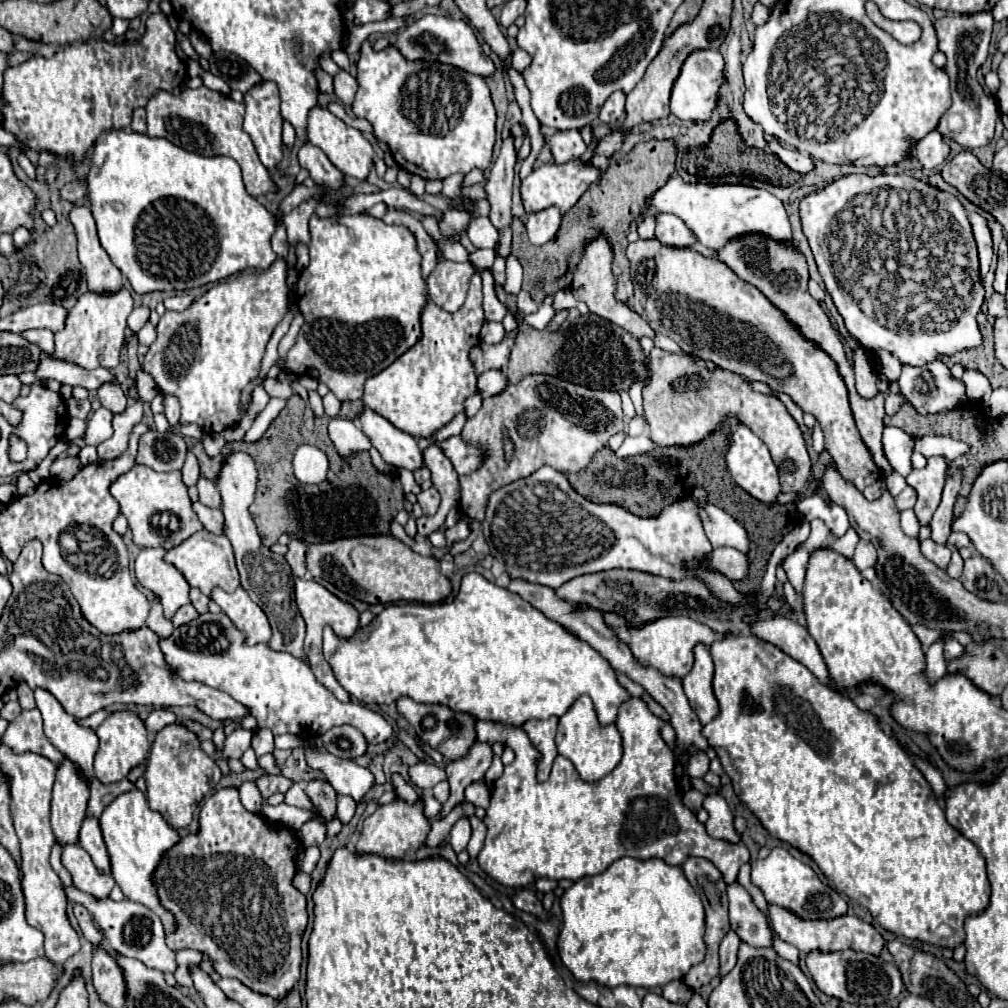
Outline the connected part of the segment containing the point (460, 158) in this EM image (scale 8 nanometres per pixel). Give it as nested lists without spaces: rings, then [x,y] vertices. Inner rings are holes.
[[[363,45],[356,67],[359,89],[351,109],[357,117],[365,117],[371,123],[373,135],[389,145],[391,155],[401,169],[423,179],[445,179],[451,173],[469,173],[475,167],[489,167],[495,145],[495,109],[483,77],[469,75],[453,65],[437,65],[421,59],[409,61],[395,45],[389,45],[383,51]]]

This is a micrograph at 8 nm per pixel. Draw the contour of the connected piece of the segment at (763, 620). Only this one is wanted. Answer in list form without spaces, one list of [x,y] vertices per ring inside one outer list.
[[[767,609],[761,611],[753,623],[753,635],[759,639],[777,645],[783,653],[791,655],[795,661],[803,663],[823,685],[831,685],[829,671],[825,659],[809,635],[805,627],[787,619],[787,617],[773,617]]]

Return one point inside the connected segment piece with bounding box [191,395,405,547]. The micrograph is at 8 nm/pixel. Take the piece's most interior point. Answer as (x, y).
(281, 504)

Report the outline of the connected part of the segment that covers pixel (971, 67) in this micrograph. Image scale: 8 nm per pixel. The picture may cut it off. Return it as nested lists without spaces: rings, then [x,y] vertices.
[[[989,11],[973,15],[951,15],[951,17],[947,15],[935,21],[939,49],[947,55],[947,63],[943,69],[951,79],[951,99],[953,99],[951,107],[941,117],[937,131],[943,137],[949,137],[951,141],[967,149],[989,145],[993,141],[995,121],[999,117],[997,101],[989,93],[985,93],[977,81],[977,69],[987,59],[991,29],[993,29],[993,15]]]

